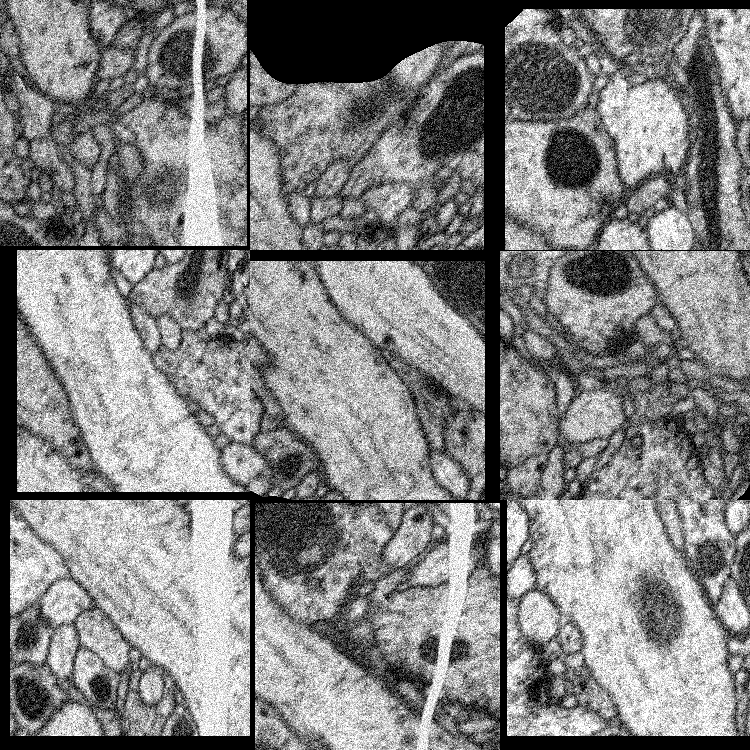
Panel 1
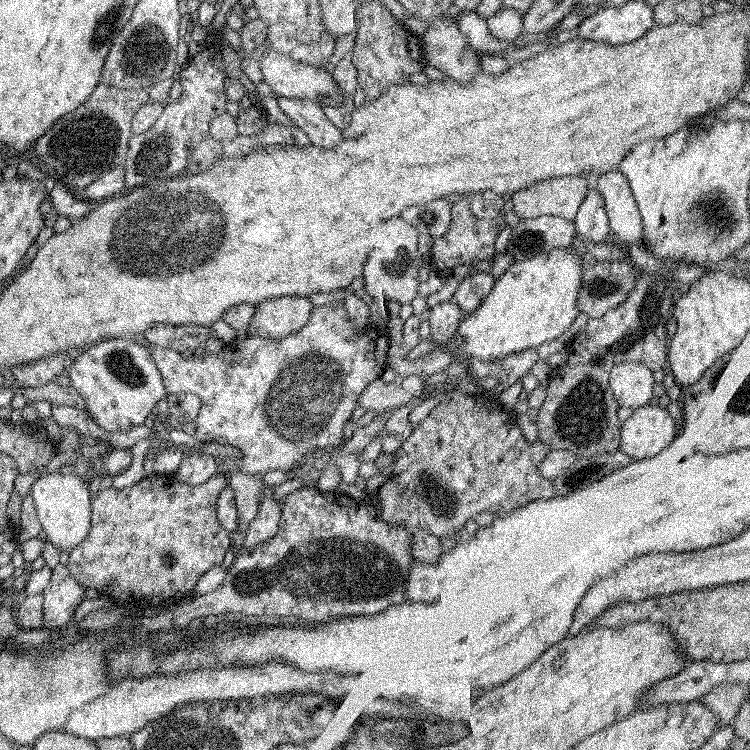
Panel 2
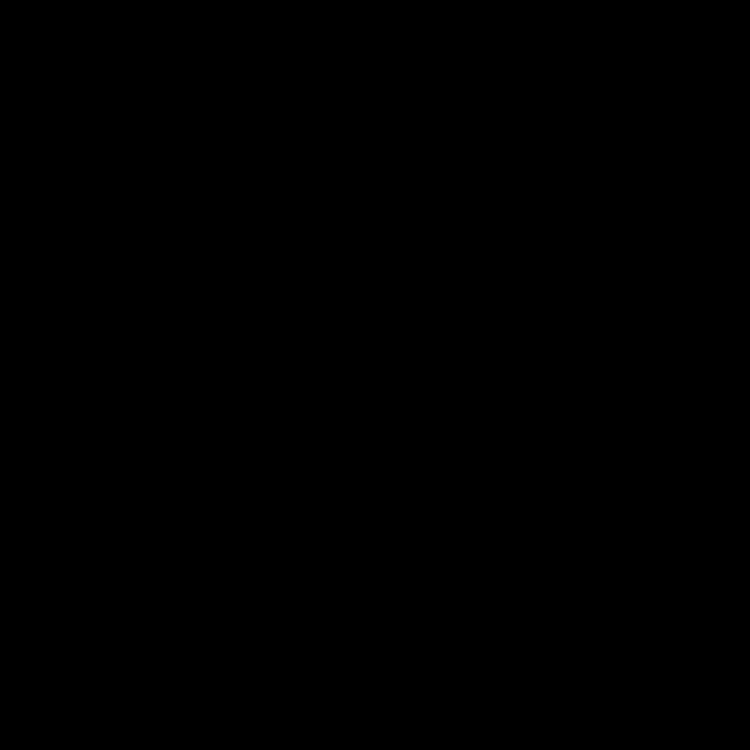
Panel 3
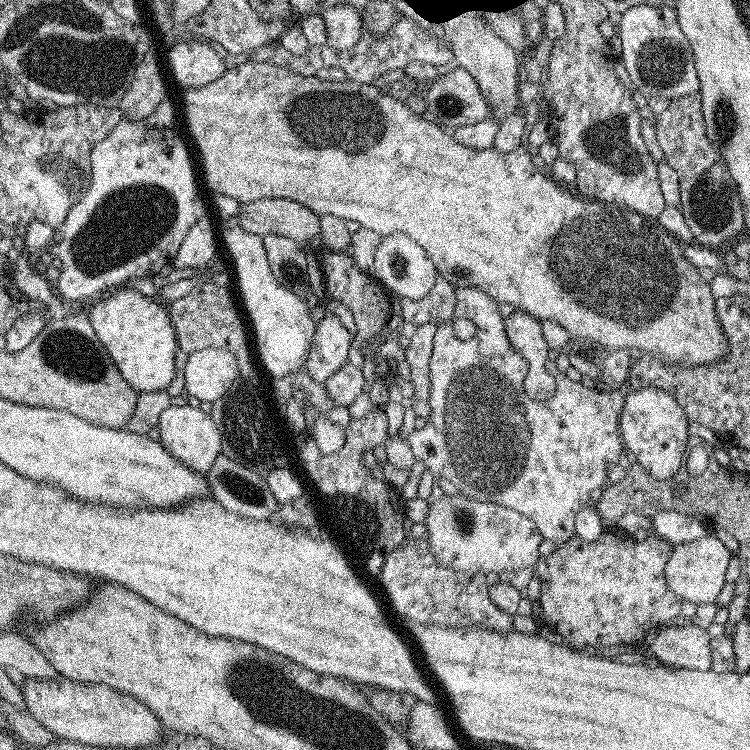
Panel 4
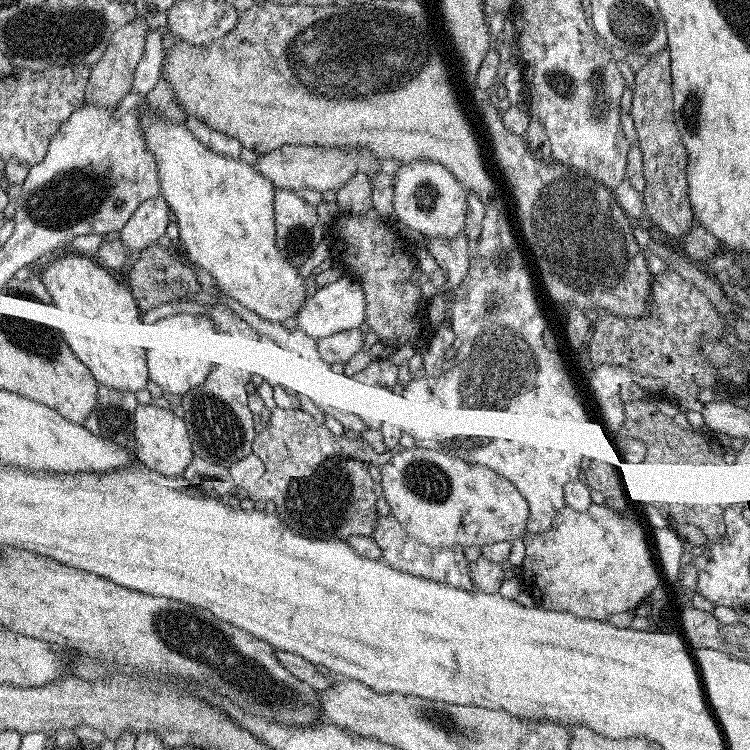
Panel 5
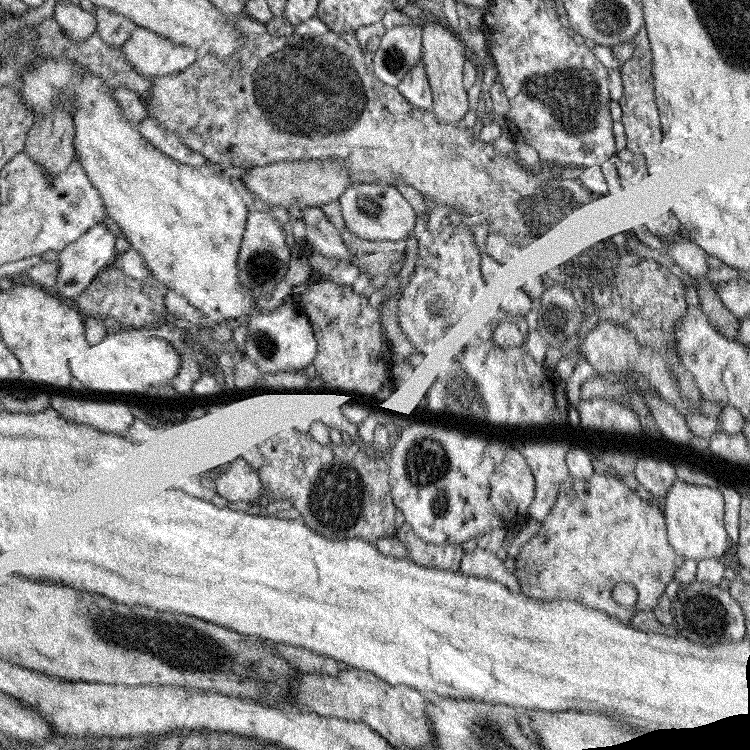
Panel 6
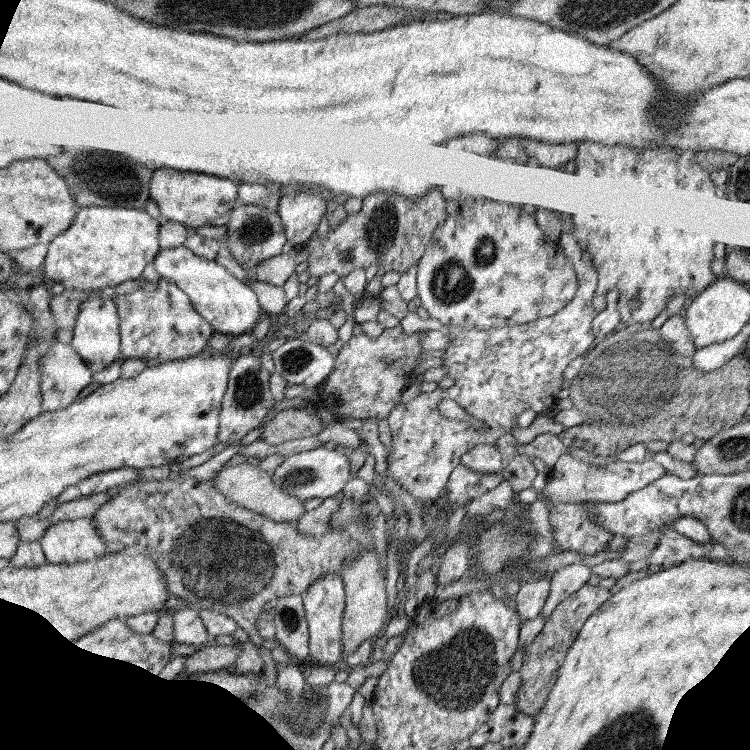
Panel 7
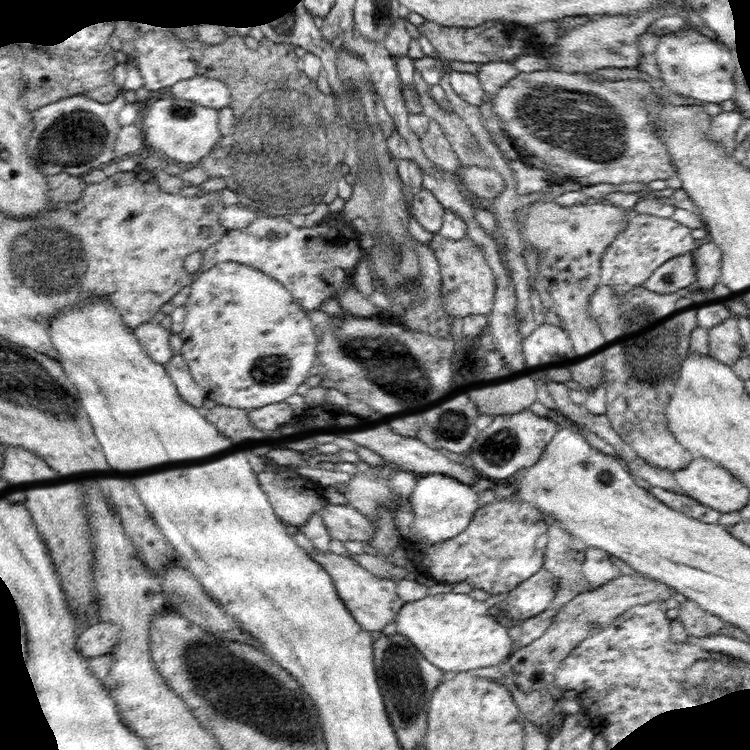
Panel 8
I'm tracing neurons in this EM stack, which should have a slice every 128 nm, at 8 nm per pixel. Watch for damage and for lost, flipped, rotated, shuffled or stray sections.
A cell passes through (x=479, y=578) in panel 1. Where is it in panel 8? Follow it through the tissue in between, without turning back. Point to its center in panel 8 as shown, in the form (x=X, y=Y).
(x=117, y=244)

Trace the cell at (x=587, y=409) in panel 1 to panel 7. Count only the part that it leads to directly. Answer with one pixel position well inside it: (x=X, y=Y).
(x=719, y=313)

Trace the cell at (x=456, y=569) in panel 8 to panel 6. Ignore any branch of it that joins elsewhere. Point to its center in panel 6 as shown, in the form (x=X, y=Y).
(x=135, y=304)

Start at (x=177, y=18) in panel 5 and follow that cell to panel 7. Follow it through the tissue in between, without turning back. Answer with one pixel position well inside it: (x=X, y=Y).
(x=69, y=541)

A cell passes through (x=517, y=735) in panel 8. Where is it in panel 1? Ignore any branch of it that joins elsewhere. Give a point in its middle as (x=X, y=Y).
(x=554, y=175)

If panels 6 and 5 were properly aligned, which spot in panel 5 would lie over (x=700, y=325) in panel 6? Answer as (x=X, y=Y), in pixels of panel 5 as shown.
(x=708, y=323)

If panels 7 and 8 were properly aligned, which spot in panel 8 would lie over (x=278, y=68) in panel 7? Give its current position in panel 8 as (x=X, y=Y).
(x=238, y=601)

